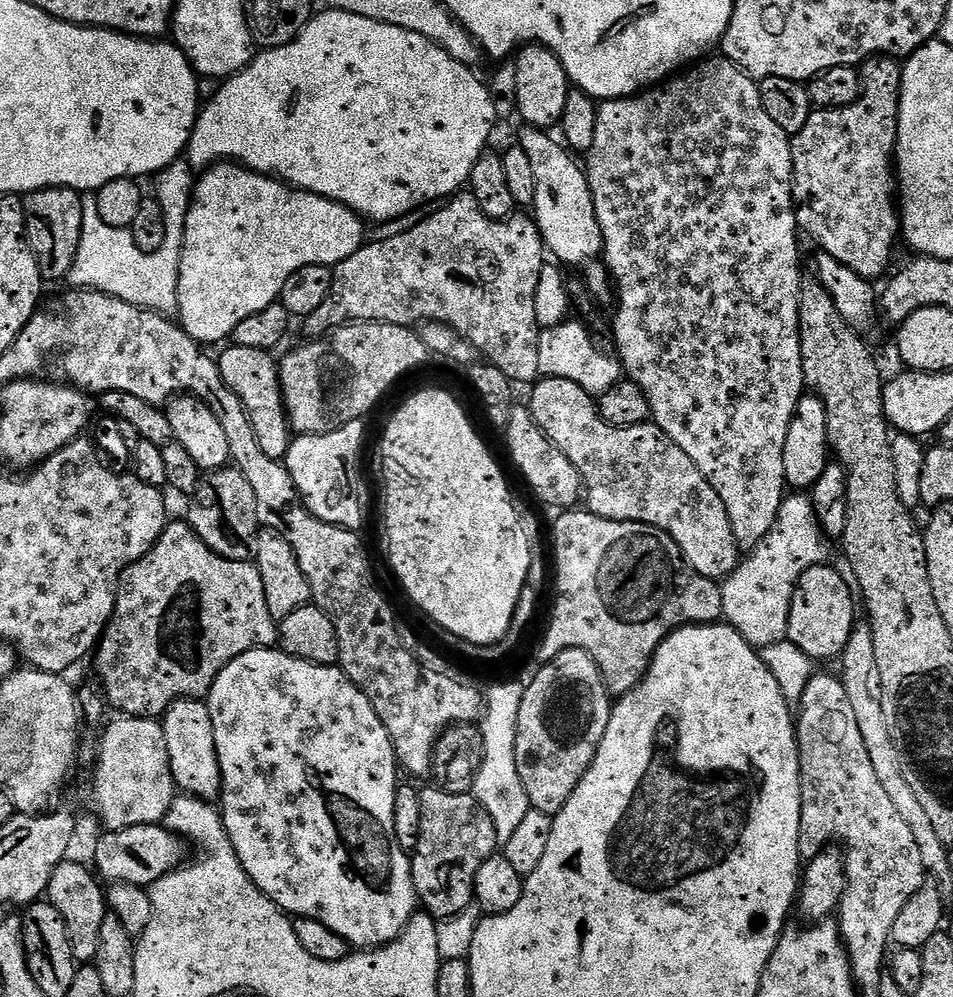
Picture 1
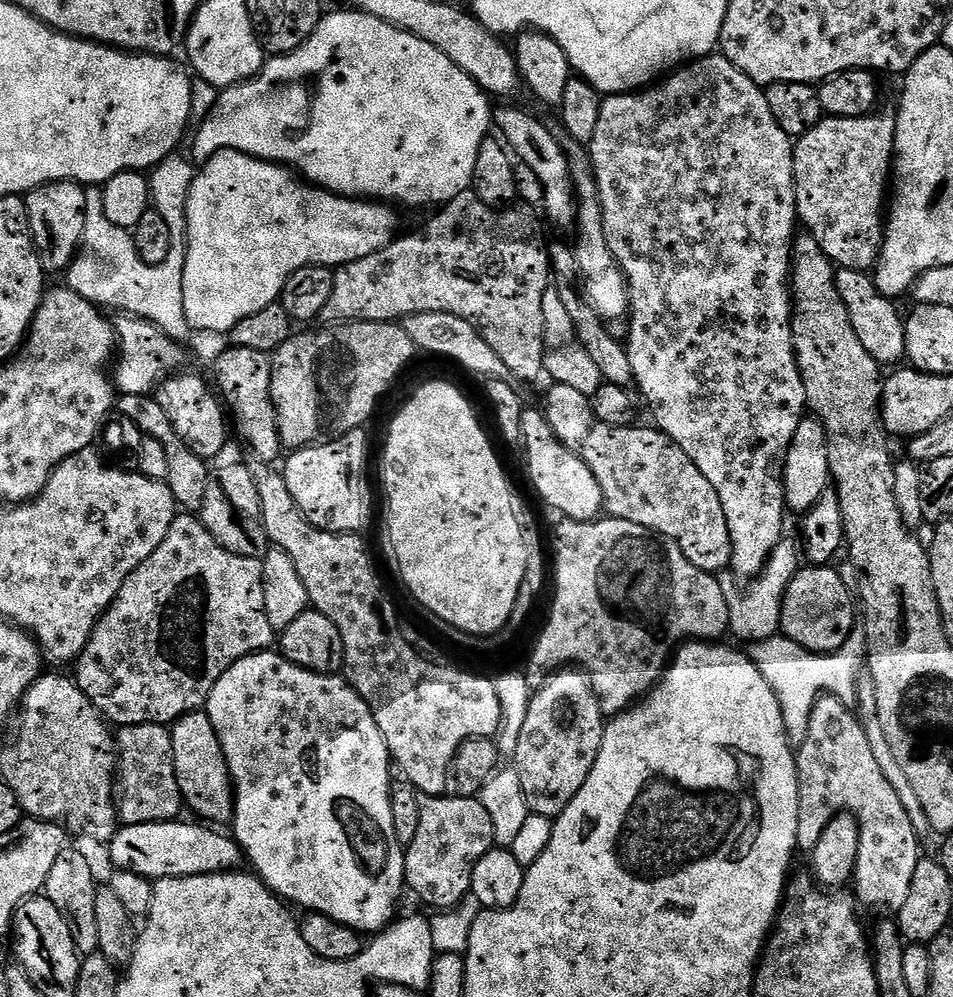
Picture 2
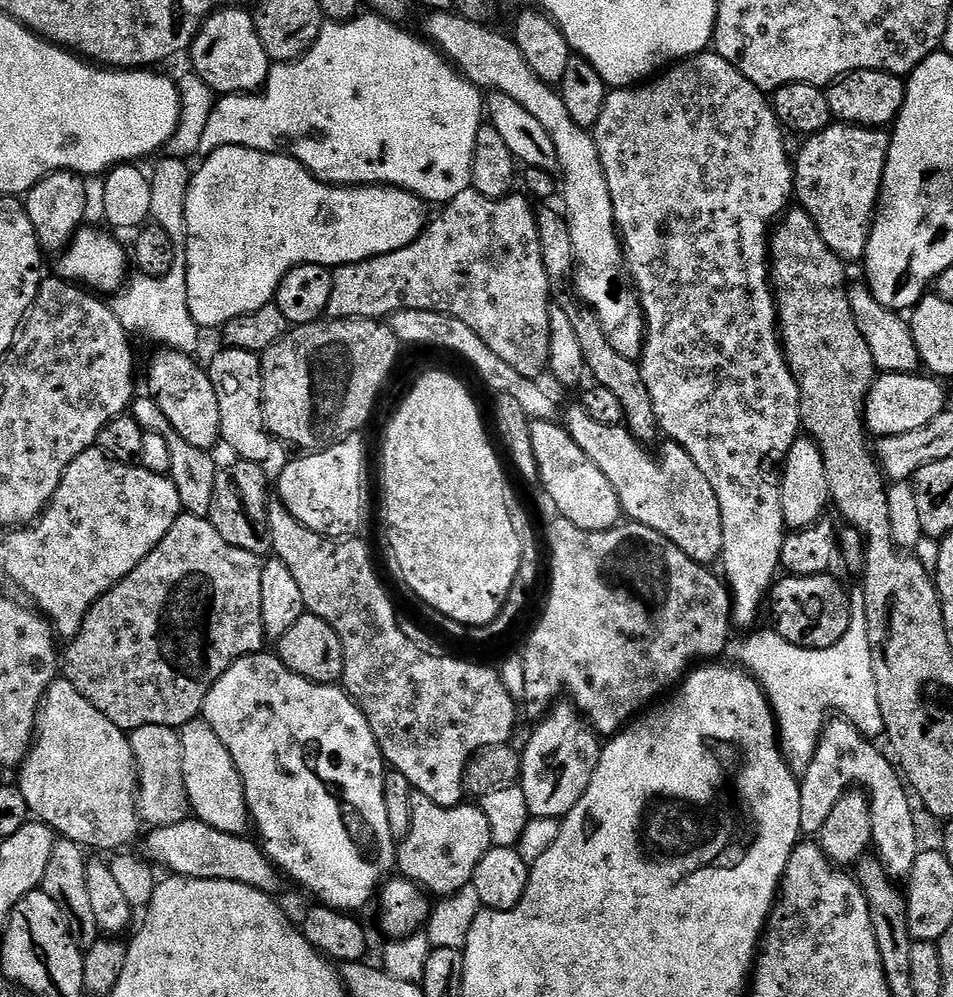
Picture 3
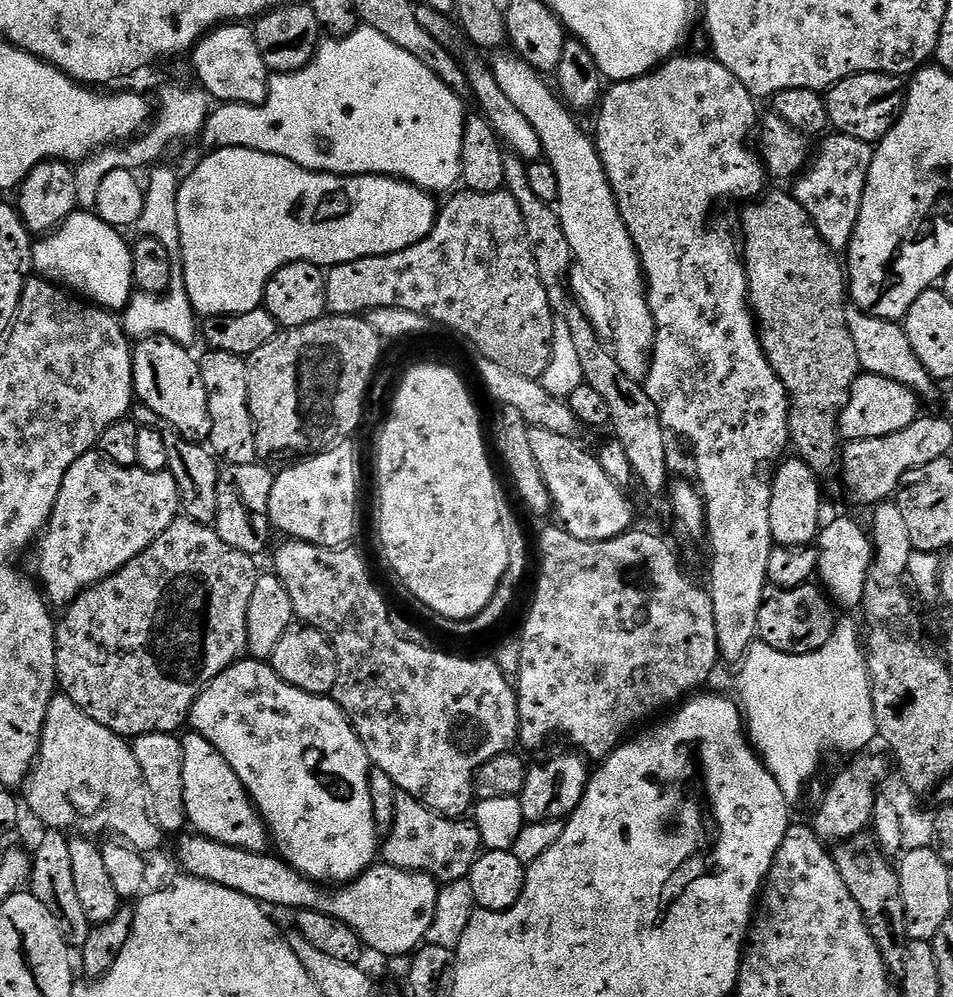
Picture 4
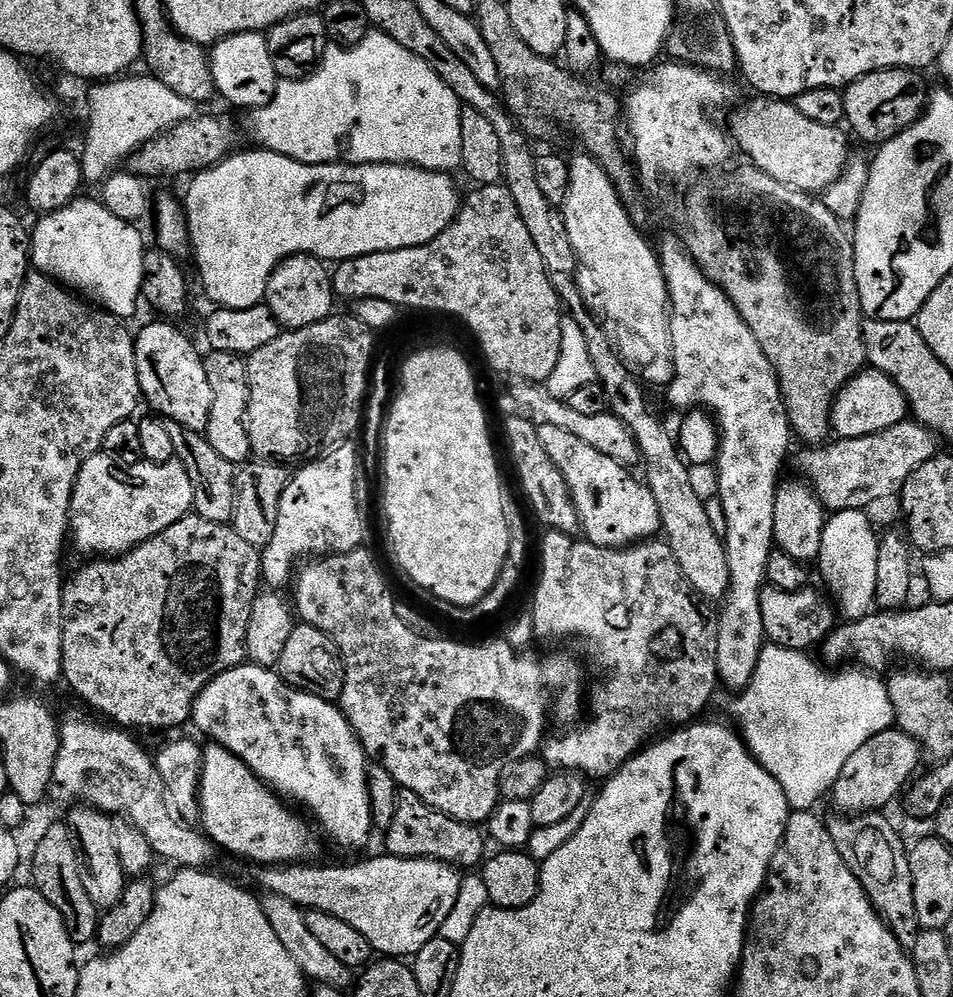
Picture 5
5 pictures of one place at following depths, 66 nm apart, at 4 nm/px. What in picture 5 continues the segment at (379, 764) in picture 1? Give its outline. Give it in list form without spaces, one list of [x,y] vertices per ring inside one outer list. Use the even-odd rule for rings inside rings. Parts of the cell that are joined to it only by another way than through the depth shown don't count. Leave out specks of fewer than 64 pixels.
[[[245,662],[218,674],[218,678],[200,691],[192,707],[191,723],[196,724],[198,731],[205,732],[209,741],[222,745],[227,752],[233,752],[258,779],[285,801],[301,804],[296,805],[301,809],[309,808],[313,816],[311,819],[318,828],[320,823],[319,831],[325,837],[328,835],[338,847],[360,848],[374,835],[371,798],[367,790],[370,764],[350,722],[333,701],[291,688],[285,684],[279,671]]]

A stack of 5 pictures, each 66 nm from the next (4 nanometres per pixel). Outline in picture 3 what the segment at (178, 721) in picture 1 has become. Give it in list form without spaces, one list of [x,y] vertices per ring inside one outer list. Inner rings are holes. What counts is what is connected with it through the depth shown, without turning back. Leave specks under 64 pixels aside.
[[[202,718],[192,720],[179,729],[182,742],[182,774],[188,795],[188,807],[197,820],[222,830],[222,834],[245,835],[250,828],[248,803],[244,793],[244,783],[230,758],[230,750],[222,746],[222,738],[210,730]]]

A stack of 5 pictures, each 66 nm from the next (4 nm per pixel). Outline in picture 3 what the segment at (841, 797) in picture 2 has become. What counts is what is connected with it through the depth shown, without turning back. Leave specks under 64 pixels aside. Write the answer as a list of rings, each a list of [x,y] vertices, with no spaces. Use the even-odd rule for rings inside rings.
[[[843,718],[827,721],[813,760],[799,777],[802,802],[800,831],[805,837],[815,837],[822,830],[822,822],[826,822],[830,810],[834,810],[834,802],[838,802],[844,792],[855,788],[863,790],[872,810],[875,855],[893,877],[907,878],[912,873],[916,855],[922,851],[920,836],[916,833],[916,816],[912,813],[913,801],[893,761],[887,755],[884,757],[872,744],[875,743],[860,733],[850,721]]]

